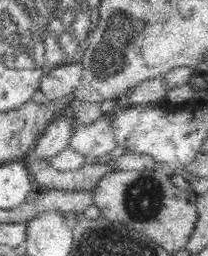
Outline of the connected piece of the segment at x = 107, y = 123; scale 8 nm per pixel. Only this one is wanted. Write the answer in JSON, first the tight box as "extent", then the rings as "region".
{"extent":[68,115,116,158],"region":[[[104,115],[90,124],[74,124],[68,147],[90,158],[100,157],[116,148],[111,117]]]}

